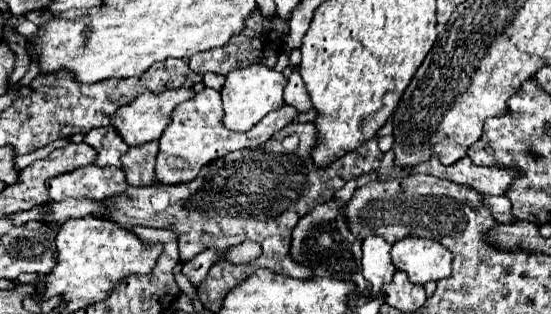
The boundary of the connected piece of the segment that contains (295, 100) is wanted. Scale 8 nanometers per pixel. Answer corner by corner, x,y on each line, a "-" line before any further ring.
295,66
293,72
291,72
291,76
289,76
289,84
285,88
285,102
289,106
295,106
301,112
307,112
307,110
313,108
313,104
311,104
311,96
307,92
305,84
303,84
303,78
301,78
299,70
301,68

